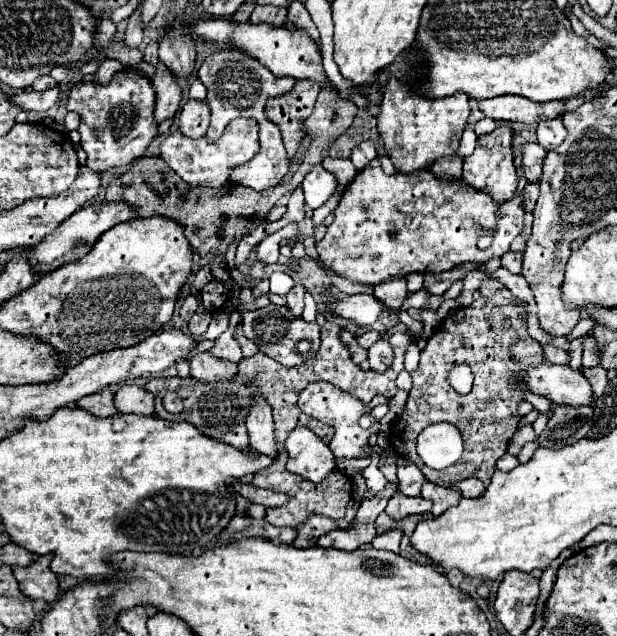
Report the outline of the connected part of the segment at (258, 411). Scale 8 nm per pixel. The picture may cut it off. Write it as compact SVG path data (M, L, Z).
M261 396L255 398L253 408L251 408L245 424L247 424L247 430L249 430L251 448L259 450L267 456L277 456L279 442L277 442L277 436L275 436L275 422L273 422L273 416L271 416L269 404L265 404L265 400L261 400Z

